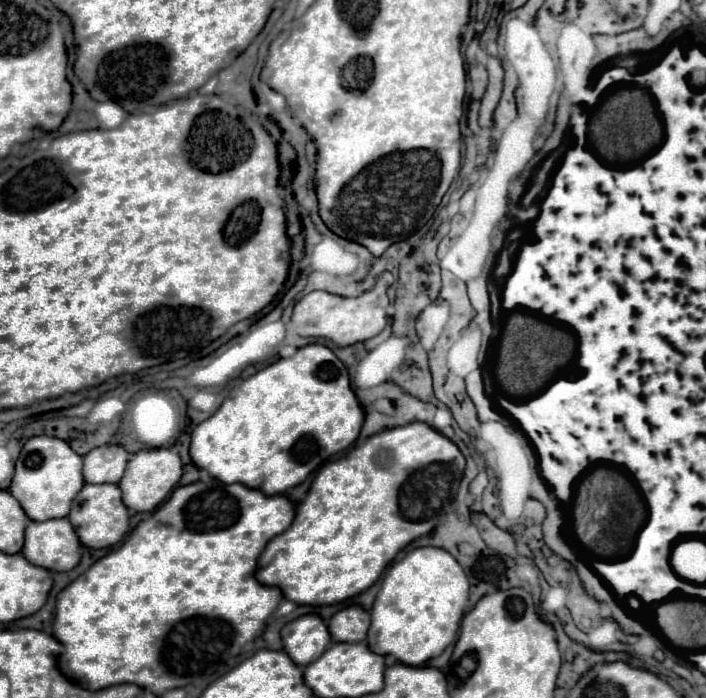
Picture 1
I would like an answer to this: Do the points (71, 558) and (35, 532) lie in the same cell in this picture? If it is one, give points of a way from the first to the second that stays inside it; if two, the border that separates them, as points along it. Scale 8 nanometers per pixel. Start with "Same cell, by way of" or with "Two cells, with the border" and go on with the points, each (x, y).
Same cell, by way of (68, 545), (43, 528)

